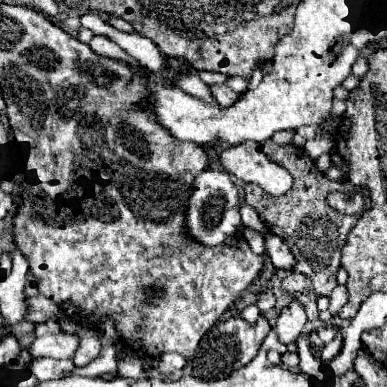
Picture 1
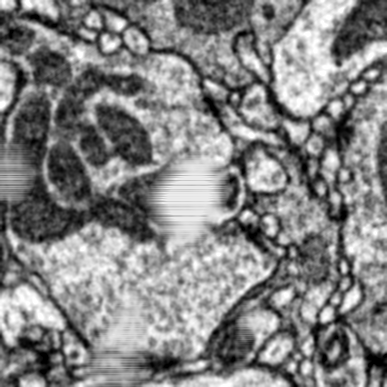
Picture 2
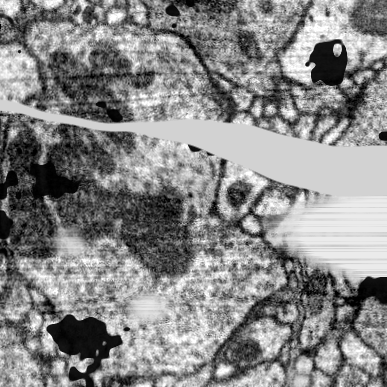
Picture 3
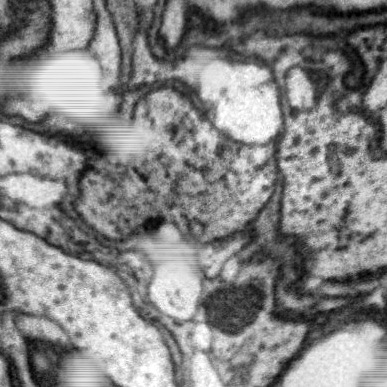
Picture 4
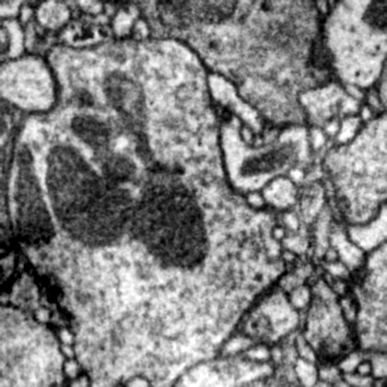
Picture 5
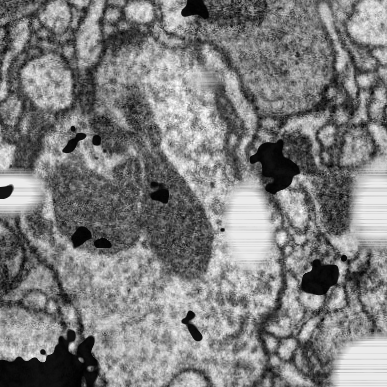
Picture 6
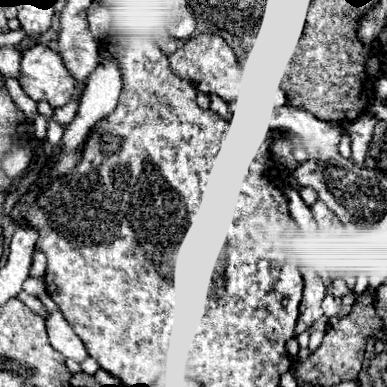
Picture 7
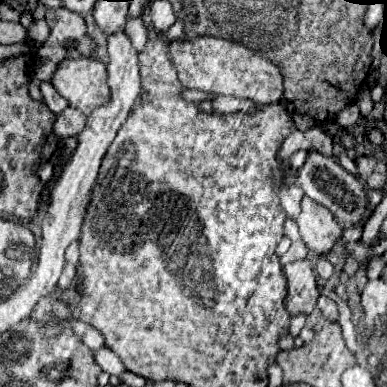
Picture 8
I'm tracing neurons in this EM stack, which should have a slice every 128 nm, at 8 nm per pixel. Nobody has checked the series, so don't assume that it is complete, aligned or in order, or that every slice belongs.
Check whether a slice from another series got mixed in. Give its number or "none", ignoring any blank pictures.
4

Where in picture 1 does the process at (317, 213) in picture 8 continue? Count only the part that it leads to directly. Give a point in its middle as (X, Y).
(246, 161)

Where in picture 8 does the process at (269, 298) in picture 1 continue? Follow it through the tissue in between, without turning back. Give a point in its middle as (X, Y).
(329, 308)

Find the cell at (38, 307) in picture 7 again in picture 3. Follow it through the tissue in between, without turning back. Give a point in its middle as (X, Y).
(18, 303)

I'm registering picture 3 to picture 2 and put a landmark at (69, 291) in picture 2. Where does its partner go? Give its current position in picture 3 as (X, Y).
(68, 307)

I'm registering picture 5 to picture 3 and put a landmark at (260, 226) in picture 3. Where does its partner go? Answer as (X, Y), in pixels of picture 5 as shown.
(261, 210)

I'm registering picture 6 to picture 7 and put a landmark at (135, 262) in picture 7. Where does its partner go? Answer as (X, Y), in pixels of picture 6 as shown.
(156, 268)

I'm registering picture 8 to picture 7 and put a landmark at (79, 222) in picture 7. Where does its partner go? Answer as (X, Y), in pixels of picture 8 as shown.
(102, 229)

